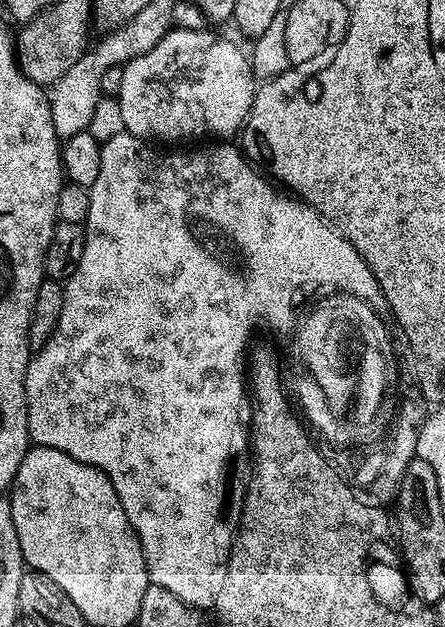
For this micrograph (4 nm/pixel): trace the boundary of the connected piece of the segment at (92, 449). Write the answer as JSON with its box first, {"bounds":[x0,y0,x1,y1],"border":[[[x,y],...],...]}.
{"bounds":[26,131,391,610],"border":[[[124,131],[101,141],[100,178],[96,178],[88,190],[90,205],[84,225],[84,254],[80,257],[80,266],[76,266],[76,274],[65,281],[64,310],[52,338],[48,338],[39,352],[31,355],[30,365],[26,368],[26,425],[31,441],[37,447],[55,448],[76,458],[76,462],[99,468],[110,479],[120,498],[120,506],[124,506],[124,514],[128,514],[128,522],[132,522],[140,538],[151,584],[164,586],[176,594],[180,602],[199,610],[213,609],[220,586],[224,586],[226,566],[220,560],[218,562],[218,536],[214,531],[224,512],[224,494],[220,486],[229,467],[226,453],[234,436],[235,421],[240,418],[240,402],[248,395],[246,347],[250,344],[254,328],[267,324],[276,334],[285,333],[283,324],[289,319],[287,309],[290,309],[296,290],[310,286],[349,289],[370,300],[379,313],[391,315],[390,304],[384,298],[372,270],[346,237],[333,224],[323,220],[309,204],[290,194],[281,196],[277,192],[279,189],[261,171],[256,170],[255,165],[235,145],[234,149],[226,143],[230,142],[214,142],[211,148],[198,148],[195,152],[170,152],[167,156],[161,156],[154,149],[157,147],[131,132]]]}

